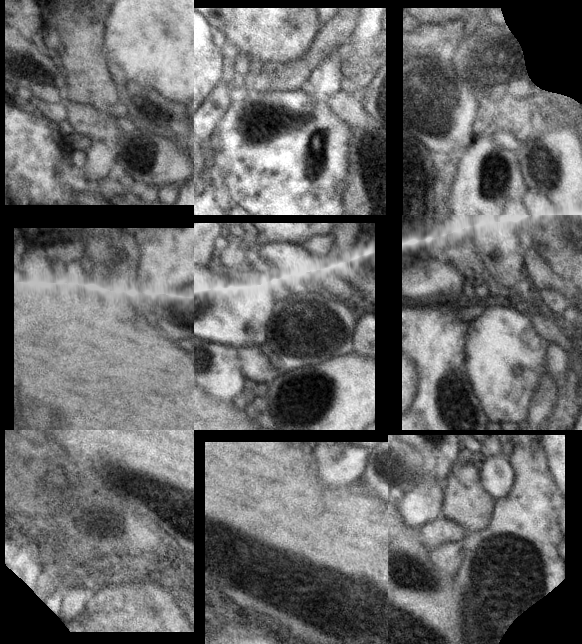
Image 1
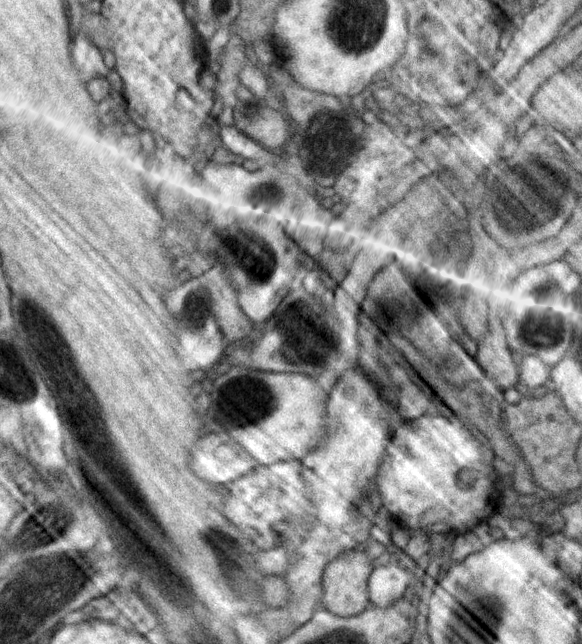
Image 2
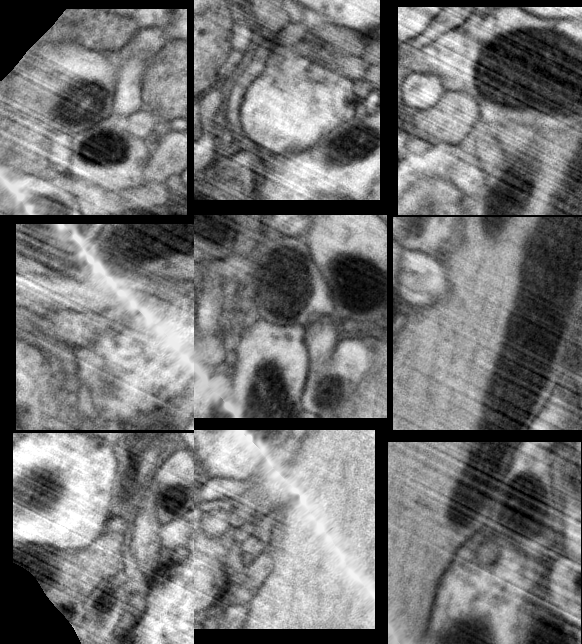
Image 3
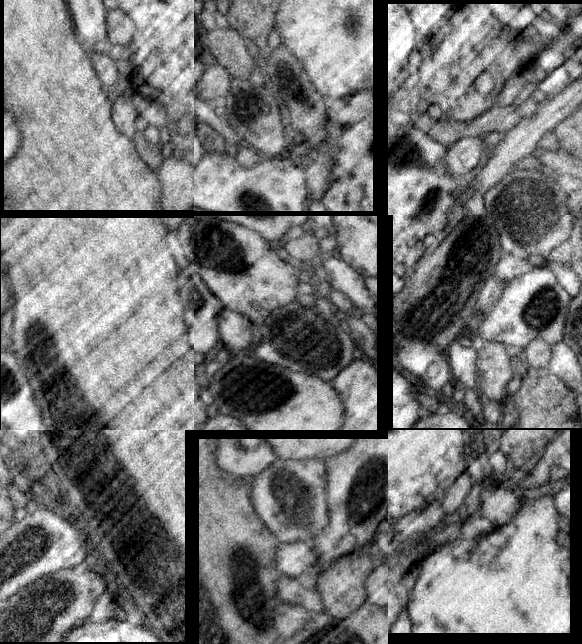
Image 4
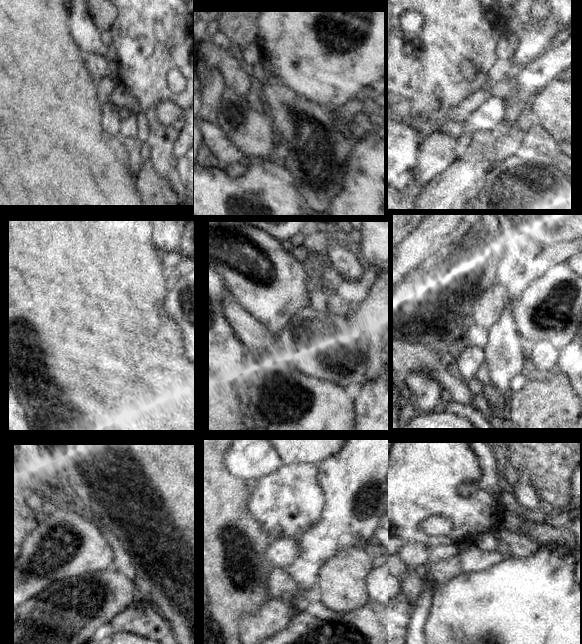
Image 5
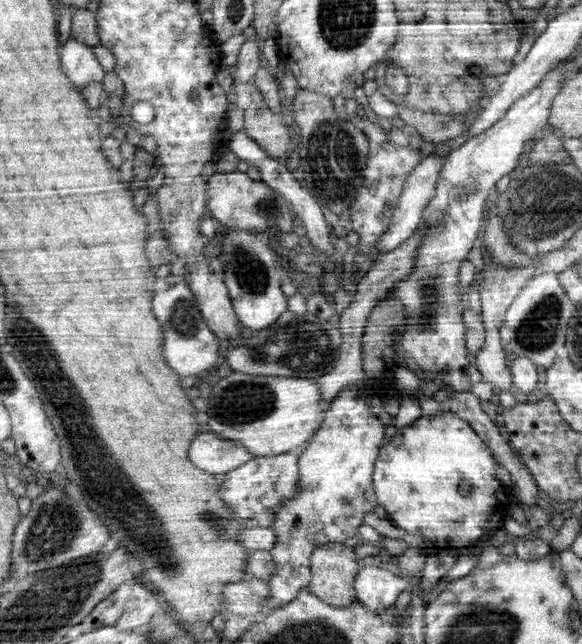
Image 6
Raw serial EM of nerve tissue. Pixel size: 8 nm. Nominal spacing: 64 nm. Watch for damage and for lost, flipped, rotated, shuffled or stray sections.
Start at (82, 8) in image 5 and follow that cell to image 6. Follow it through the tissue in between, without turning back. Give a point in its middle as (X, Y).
(77, 62)

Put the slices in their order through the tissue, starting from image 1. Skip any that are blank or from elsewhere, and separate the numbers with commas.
1, 4, 3, 5, 2, 6

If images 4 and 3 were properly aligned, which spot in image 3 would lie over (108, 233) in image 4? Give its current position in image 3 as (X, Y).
(330, 504)

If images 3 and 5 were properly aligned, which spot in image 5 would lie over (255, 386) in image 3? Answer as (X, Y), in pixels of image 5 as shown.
(256, 249)

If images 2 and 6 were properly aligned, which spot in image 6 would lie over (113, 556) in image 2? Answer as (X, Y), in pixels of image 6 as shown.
(116, 555)

